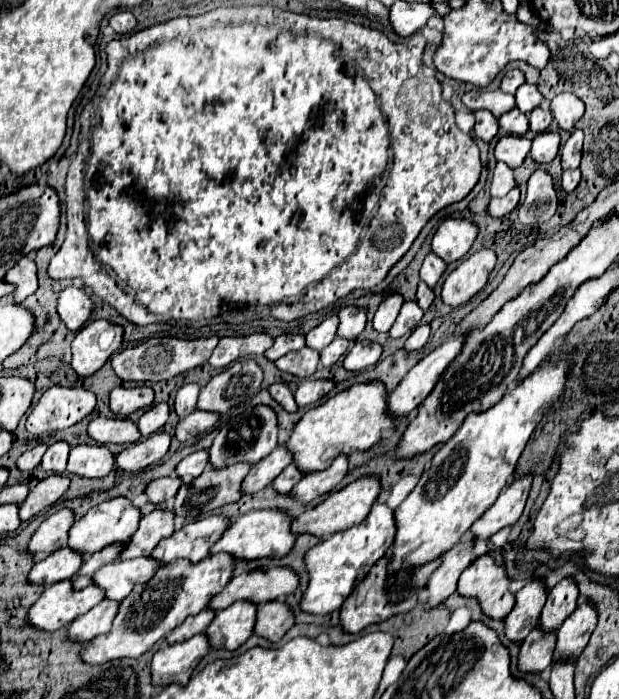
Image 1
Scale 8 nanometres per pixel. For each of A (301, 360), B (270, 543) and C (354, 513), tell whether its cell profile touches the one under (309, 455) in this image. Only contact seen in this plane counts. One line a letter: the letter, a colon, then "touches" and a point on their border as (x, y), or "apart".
A: apart
B: apart
C: apart

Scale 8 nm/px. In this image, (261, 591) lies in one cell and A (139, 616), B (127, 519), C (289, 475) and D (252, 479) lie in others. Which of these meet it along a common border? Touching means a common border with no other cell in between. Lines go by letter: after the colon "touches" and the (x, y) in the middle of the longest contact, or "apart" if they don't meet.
A: touches (220, 591)
B: apart
C: apart
D: apart

